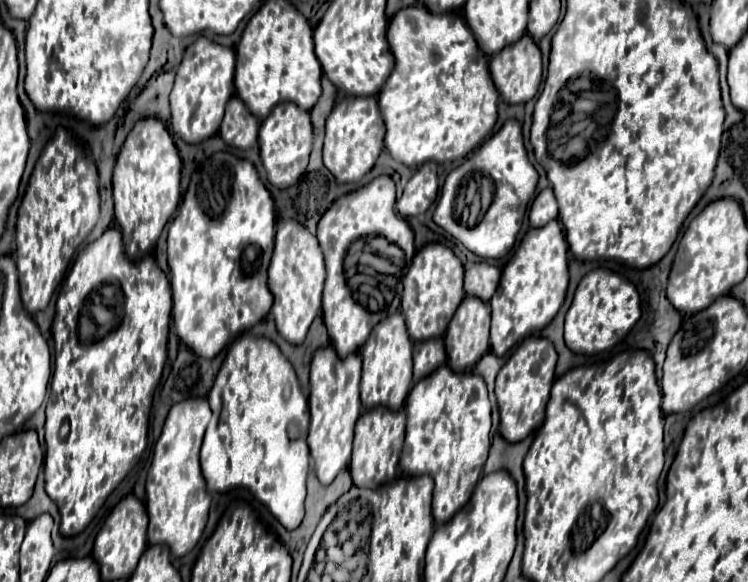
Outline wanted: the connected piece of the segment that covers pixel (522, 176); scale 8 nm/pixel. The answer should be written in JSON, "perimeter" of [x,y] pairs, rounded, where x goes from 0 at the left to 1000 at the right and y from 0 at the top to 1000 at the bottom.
{"perimeter":[[[679,206],[620,282],[607,289],[591,320],[580,381],[612,409],[642,443],[671,443],[690,416],[701,364],[719,316],[719,296],[706,275],[698,220]]]}

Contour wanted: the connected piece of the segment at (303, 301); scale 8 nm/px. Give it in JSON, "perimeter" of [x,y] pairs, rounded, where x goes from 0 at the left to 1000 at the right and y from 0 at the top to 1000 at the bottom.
{"perimeter":[[[374,381],[369,395],[369,423],[364,450],[358,460],[358,488],[366,505],[364,540],[374,577],[388,591],[404,591],[417,550],[428,540],[430,526],[430,491],[436,464],[428,419],[420,402],[414,402],[398,381]]]}

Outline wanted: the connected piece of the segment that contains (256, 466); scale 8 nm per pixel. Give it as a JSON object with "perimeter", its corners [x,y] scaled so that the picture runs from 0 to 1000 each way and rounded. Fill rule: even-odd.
{"perimeter":[[[324,574],[310,588],[277,684],[283,710],[289,715],[277,732],[267,771],[267,799],[278,842],[302,845],[313,835],[332,838],[350,866],[358,869],[358,876],[374,893],[380,907],[393,911],[406,887],[409,814],[414,797],[414,777],[409,763],[414,708],[409,680],[398,663],[390,625],[380,615],[374,598],[364,584]],[[390,725],[401,732],[401,753],[393,756],[385,753],[385,732]]]}

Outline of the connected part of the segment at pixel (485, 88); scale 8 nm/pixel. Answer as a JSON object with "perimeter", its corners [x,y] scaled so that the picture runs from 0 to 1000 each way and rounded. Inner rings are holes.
{"perimeter":[[[561,3],[527,24],[519,41],[519,72],[529,113],[505,162],[505,186],[516,213],[513,247],[521,268],[545,289],[570,278],[599,278],[628,265],[660,220],[666,203],[666,155],[655,134],[652,96],[644,93],[628,45],[610,24],[575,24]]]}

